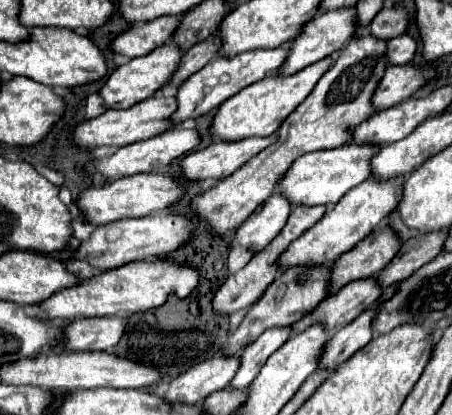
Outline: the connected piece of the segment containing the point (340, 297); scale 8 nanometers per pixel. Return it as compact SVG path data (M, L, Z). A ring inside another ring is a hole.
M372 279L352 281L344 289L340 289L336 295L326 297L320 305L316 305L316 309L312 309L308 317L302 317L300 321L296 321L292 325L292 333L302 333L308 327L320 323L332 335L338 329L346 327L350 321L354 321L380 297L382 297L382 291L376 289L376 281Z

